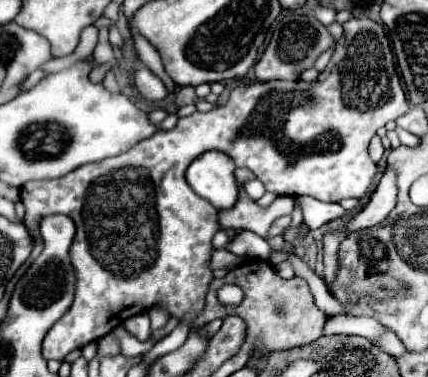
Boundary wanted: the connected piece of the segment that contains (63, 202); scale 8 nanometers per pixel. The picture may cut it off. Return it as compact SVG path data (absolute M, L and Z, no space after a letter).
M354 17L342 27L344 35L316 83L308 85L298 79L238 85L232 89L226 104L218 105L208 113L196 111L190 117L182 117L174 129L158 131L152 137L142 139L118 157L86 163L60 179L30 181L22 187L22 203L26 205L24 225L34 239L30 261L34 261L44 247L40 237L40 221L44 217L60 213L72 217L76 223L76 237L70 247L70 257L78 273L76 297L70 311L46 333L42 343L44 359L64 361L71 351L98 341L126 319L146 313L152 307L166 309L166 313L180 323L194 325L194 319L204 309L208 285L214 279L212 269L208 267L212 257L212 237L222 229L218 225L220 209L198 197L186 183L185 172L198 155L209 150L224 151L234 159L236 167L254 171L266 185L266 191L278 195L310 195L336 203L346 197L362 197L368 191L376 175L376 163L368 155L368 143L380 127L404 115L410 109L410 103L402 91L384 27L366 17Z

